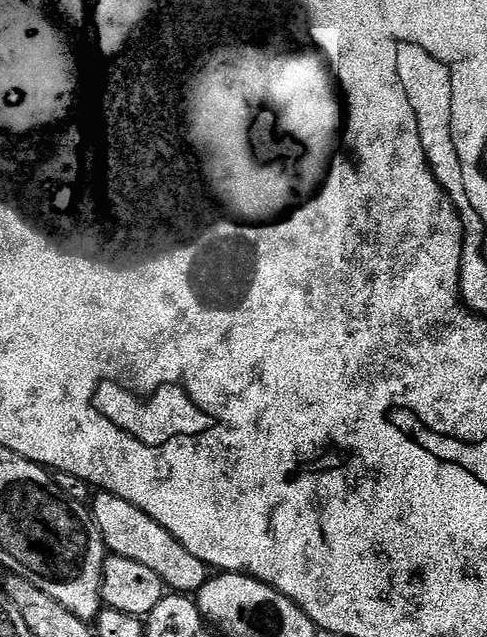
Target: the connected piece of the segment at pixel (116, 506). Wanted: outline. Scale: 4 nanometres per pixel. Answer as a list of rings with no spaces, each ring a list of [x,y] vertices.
[[[104,491],[98,492],[92,498],[91,512],[93,522],[97,524],[101,537],[105,540],[106,550],[114,557],[143,563],[143,567],[155,571],[155,575],[163,579],[166,590],[195,595],[209,580],[211,570],[208,565],[195,559],[195,555],[191,555],[191,551],[187,551],[187,547],[183,547],[183,543],[179,543],[179,539],[175,539],[171,531],[159,527],[159,523],[151,519],[151,515],[139,511],[139,507],[127,503],[127,499],[119,499]]]

